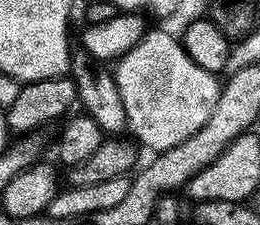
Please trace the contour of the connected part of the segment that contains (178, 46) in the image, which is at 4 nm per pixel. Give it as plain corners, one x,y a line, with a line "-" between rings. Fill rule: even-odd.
148,30
143,39
137,41
126,55
118,58
113,74
117,89
121,93
121,101
125,105
130,134
135,134
134,138
140,144
143,142
145,146
152,147
152,152
155,153
173,149
193,137
193,133
197,133
197,129
201,129
201,125
209,121
221,90
220,80
215,80
218,78
212,72
201,69
201,65
192,61
185,53
182,42
176,36
174,39
167,31

